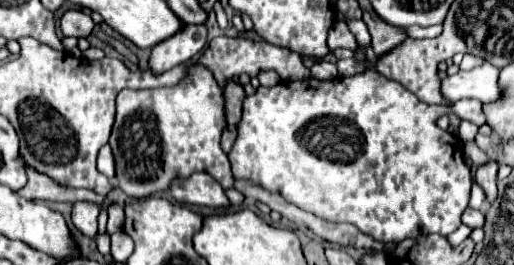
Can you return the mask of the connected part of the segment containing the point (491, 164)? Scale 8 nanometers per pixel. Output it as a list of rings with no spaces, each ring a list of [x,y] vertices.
[[[488,161],[476,171],[476,183],[484,189],[488,203],[492,203],[496,197],[496,173],[498,173],[496,161]]]

